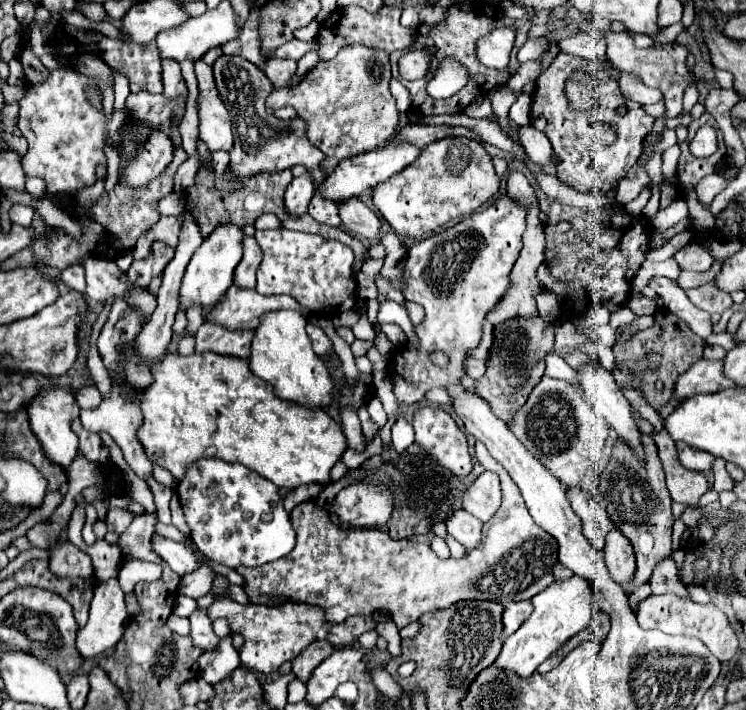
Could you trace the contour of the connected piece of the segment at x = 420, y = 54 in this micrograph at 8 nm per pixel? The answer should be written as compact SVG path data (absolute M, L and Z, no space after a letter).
M411 50L411 52L403 54L403 58L399 60L401 78L415 80L415 78L425 76L429 70L429 62L431 62L429 52L423 52L423 50Z

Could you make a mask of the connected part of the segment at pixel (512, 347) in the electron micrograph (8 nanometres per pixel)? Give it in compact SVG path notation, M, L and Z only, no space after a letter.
M513 318L503 322L501 326L495 326L495 344L491 348L491 360L487 364L485 376L477 380L475 394L489 402L497 418L509 422L513 412L525 404L529 392L539 384L545 372L543 358L549 352L553 352L553 342L553 328L545 324L541 318Z

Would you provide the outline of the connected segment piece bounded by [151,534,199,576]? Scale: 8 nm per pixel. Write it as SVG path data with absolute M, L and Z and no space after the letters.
M153 534L153 540L151 540L155 552L179 574L189 574L193 572L195 568L199 568L199 562L195 560L193 552L185 546L185 544L177 544L169 538L163 538L159 534Z

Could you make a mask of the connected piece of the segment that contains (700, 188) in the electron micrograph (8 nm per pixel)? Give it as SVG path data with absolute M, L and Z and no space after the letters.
M711 174L707 178L703 178L701 182L697 182L697 188L695 188L695 194L697 194L697 202L703 204L703 206L709 206L713 202L713 198L727 186L729 182L719 176L719 174Z

